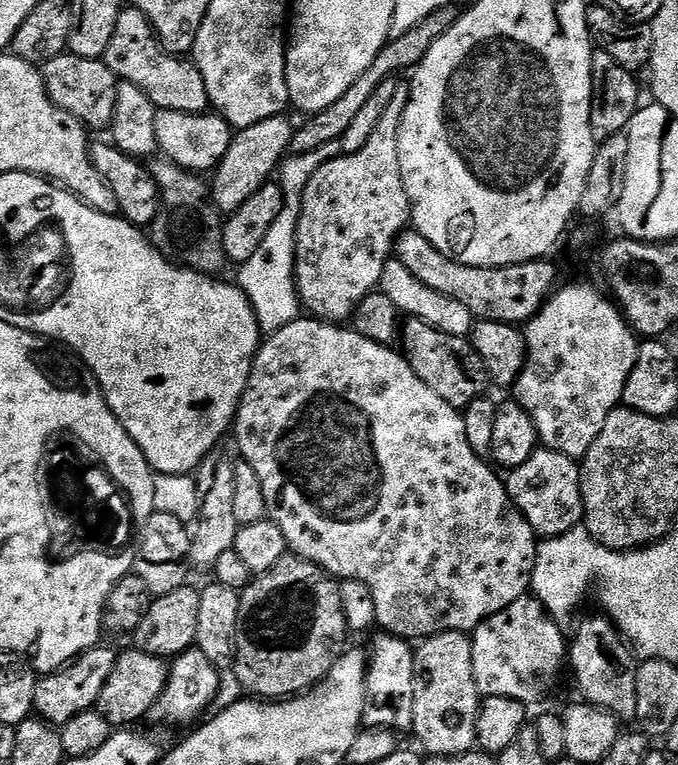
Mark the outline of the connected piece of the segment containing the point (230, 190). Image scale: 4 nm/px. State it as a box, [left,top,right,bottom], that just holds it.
[210,115,294,214]

